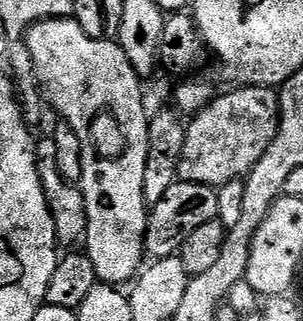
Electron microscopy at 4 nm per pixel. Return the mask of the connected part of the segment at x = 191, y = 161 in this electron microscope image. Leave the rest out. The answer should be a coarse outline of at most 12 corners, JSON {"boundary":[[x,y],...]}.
{"boundary":[[239,86],[186,123],[179,181],[246,179],[279,131],[279,95]]}

